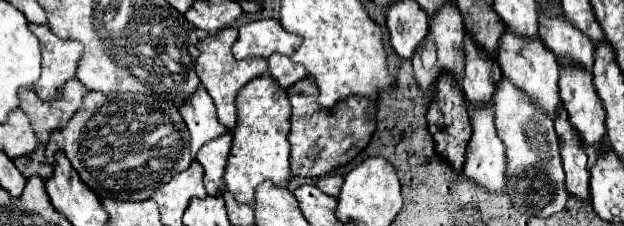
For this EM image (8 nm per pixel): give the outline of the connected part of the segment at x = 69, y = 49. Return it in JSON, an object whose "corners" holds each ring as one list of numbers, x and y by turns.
{"corners":[[30,25,30,31,42,45,42,75,36,81,34,91,40,99,60,99,64,83,76,77,84,47,72,39,56,37,46,25]]}

